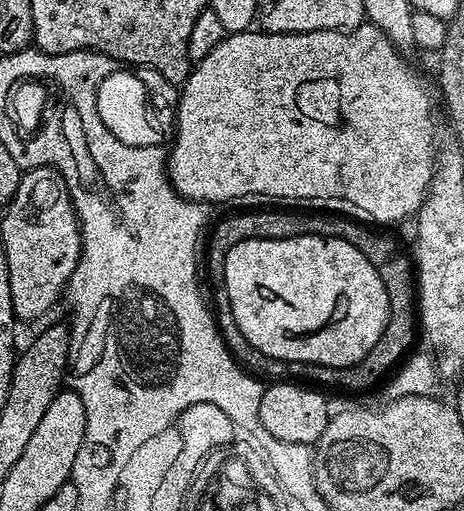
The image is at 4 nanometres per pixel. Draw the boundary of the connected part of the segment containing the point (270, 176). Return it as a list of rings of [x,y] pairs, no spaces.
[[[370,23],[359,24],[357,28],[349,28],[347,30],[337,30],[334,32],[266,32],[263,30],[249,30],[247,32],[233,32],[225,35],[222,42],[218,42],[218,46],[214,46],[214,50],[210,50],[210,54],[206,54],[206,58],[195,61],[194,67],[189,71],[187,80],[184,81],[180,88],[180,100],[176,103],[174,113],[174,121],[176,120],[176,141],[172,144],[172,152],[167,153],[168,161],[168,181],[172,184],[172,188],[179,196],[185,200],[195,200],[203,202],[209,206],[215,204],[224,204],[227,200],[240,200],[243,196],[277,196],[280,200],[333,200],[345,213],[351,215],[352,219],[359,220],[369,226],[384,226],[380,224],[396,224],[399,220],[415,217],[416,213],[424,205],[424,200],[428,197],[428,188],[432,185],[432,176],[436,172],[438,163],[438,143],[436,144],[436,116],[432,113],[432,96],[428,93],[426,85],[420,81],[420,76],[414,69],[408,65],[409,57],[400,49],[396,48],[390,42],[390,38],[386,38],[386,34],[382,34],[382,30],[378,30]]]

